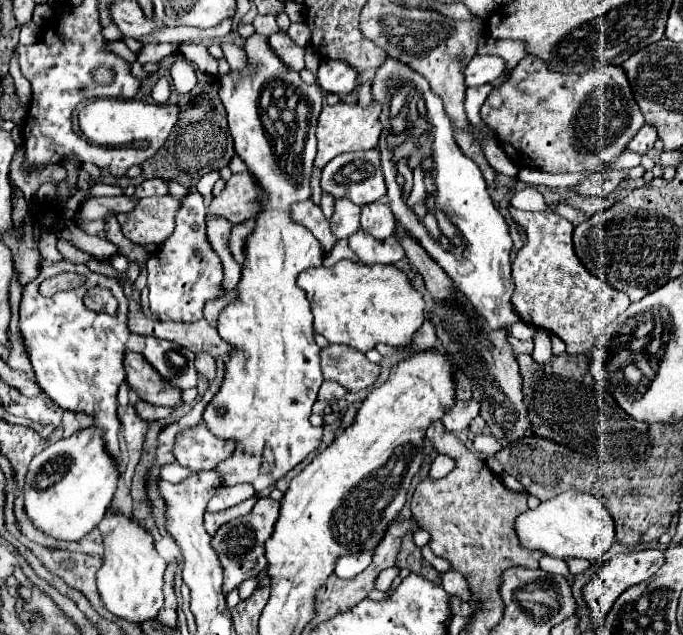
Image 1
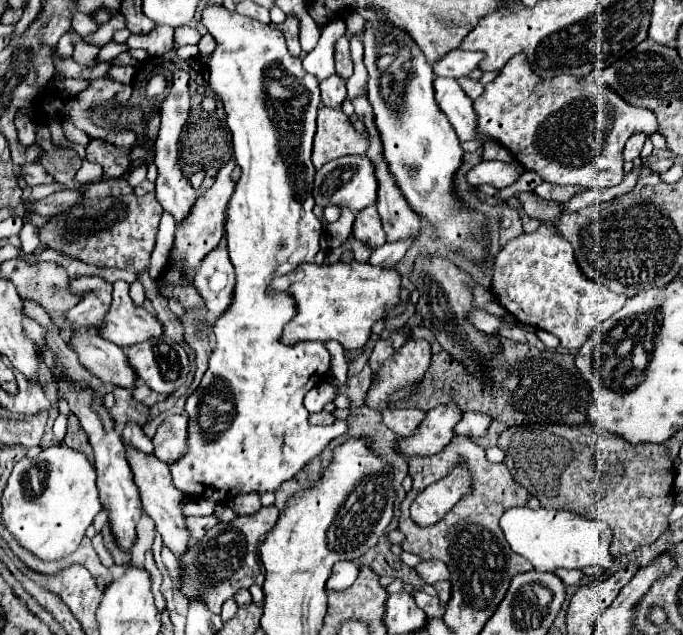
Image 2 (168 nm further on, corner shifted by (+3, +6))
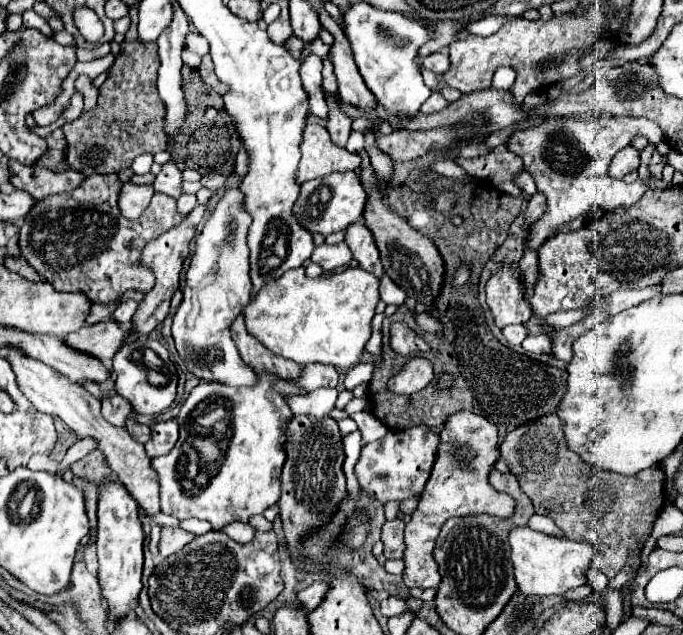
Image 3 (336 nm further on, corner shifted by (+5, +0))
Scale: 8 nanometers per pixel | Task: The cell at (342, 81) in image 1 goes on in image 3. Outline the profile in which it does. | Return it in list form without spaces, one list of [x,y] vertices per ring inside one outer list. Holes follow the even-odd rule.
[[[328,97],[326,99],[326,105],[328,105],[328,119],[326,119],[326,129],[332,137],[332,141],[340,147],[346,145],[348,141],[348,135],[350,135],[350,123],[352,119],[346,117],[346,113],[342,113],[342,105],[340,105],[340,99],[334,101],[334,97]]]

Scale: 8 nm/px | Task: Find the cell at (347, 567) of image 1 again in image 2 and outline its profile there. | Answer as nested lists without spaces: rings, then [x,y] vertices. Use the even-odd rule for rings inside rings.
[[[340,561],[332,567],[332,573],[326,581],[326,589],[332,589],[332,591],[346,589],[354,583],[356,575],[358,575],[358,567],[352,561]]]

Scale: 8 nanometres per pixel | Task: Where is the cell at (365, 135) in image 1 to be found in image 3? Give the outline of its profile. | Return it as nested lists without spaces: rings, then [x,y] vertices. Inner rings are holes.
[[[310,123],[304,129],[302,159],[298,165],[298,183],[328,175],[328,171],[350,171],[360,167],[360,157],[330,141],[324,125]]]

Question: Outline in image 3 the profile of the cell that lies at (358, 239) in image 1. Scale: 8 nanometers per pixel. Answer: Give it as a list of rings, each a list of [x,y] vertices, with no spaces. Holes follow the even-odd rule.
[[[384,273],[384,277],[380,279],[380,299],[382,299],[386,305],[396,305],[396,307],[400,307],[400,305],[404,305],[404,301],[406,301],[406,293],[404,293],[390,277],[386,277],[386,273]]]

